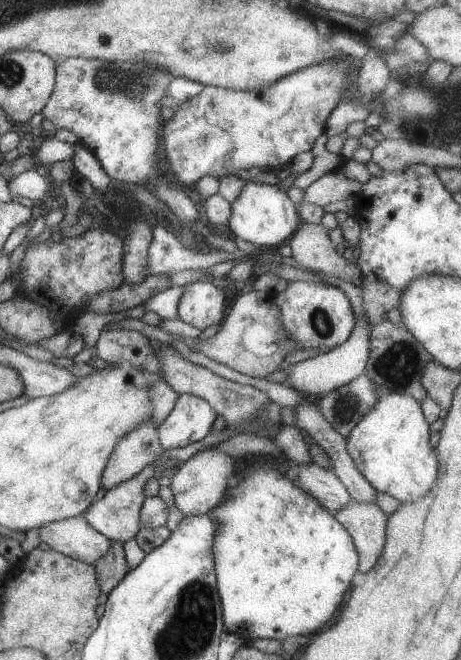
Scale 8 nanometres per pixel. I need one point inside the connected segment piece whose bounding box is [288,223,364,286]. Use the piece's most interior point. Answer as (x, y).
(312, 249)

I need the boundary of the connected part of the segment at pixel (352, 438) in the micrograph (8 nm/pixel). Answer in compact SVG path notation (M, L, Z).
M394 392L380 398L373 410L354 426L347 437L347 450L358 471L378 493L410 503L425 496L438 477L438 456L430 445L430 434L421 402Z

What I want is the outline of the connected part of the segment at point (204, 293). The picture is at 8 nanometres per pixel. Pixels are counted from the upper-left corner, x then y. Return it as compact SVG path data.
M218 282L187 284L177 307L177 316L201 331L223 321L225 296Z

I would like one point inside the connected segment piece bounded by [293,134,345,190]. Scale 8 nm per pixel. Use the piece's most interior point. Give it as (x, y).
(324, 162)

